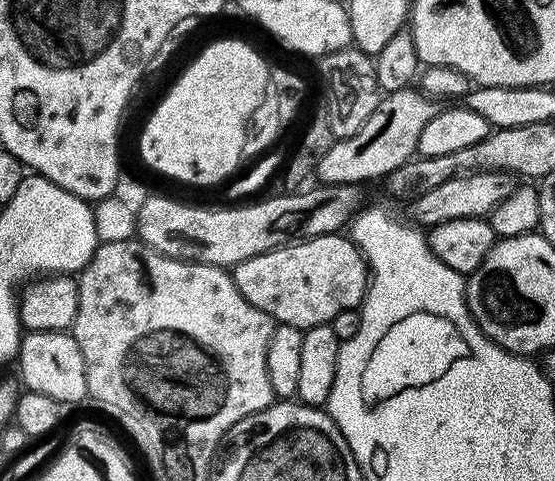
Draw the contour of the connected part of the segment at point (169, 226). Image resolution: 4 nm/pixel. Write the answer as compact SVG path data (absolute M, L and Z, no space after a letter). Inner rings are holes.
M358 183L316 188L316 191L303 191L300 195L275 195L272 199L247 203L244 207L228 205L222 212L204 206L200 211L188 210L170 201L147 197L142 202L143 208L140 206L137 211L137 235L147 246L170 259L212 263L215 267L231 269L236 263L244 263L266 251L274 251L276 247L342 232L364 206L364 188Z

